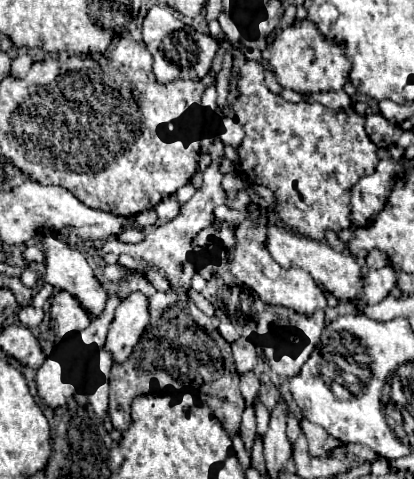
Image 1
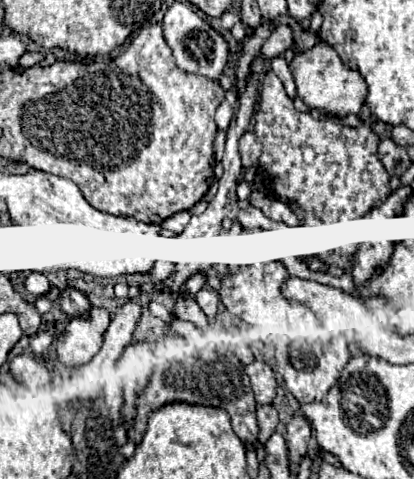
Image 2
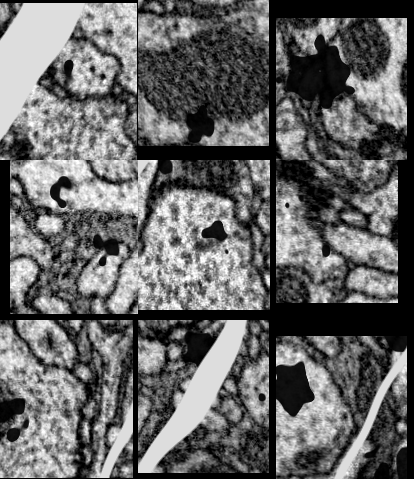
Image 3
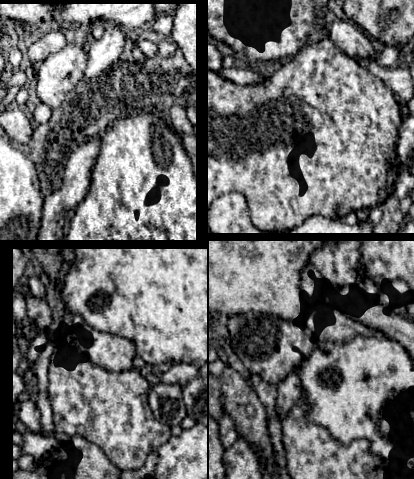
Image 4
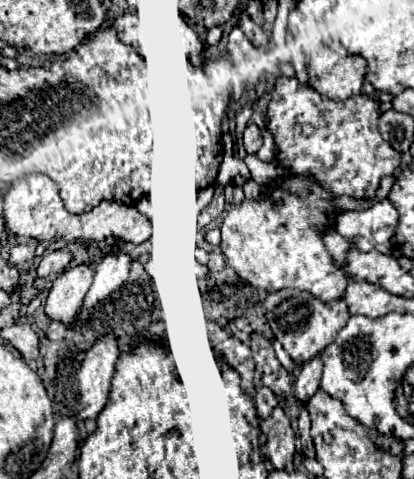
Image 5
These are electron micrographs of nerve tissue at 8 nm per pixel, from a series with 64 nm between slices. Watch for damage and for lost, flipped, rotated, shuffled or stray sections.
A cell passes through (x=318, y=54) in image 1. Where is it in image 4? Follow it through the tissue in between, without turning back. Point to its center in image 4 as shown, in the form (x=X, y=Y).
(x=116, y=353)

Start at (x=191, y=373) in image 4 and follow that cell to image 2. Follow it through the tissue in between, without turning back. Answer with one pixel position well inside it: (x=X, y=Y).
(x=406, y=137)

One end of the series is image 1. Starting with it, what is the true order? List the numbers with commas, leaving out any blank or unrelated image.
1, 2, 3, 5, 4

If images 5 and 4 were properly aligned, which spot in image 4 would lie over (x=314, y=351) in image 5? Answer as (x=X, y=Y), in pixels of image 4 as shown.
(x=284, y=377)

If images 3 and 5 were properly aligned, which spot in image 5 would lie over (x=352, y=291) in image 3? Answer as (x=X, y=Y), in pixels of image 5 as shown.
(x=355, y=314)

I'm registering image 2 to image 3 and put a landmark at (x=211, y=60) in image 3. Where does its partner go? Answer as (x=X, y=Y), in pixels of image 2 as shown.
(x=90, y=105)

